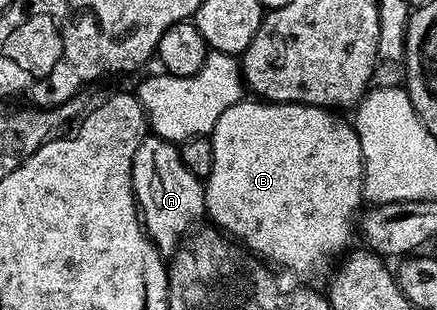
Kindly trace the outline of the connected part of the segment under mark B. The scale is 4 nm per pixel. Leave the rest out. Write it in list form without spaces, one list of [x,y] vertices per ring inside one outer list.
[[[240,100],[226,108],[209,135],[213,144],[213,168],[211,169],[211,175],[205,180],[203,192],[206,217],[208,219],[211,217],[216,222],[212,223],[220,231],[226,232],[232,239],[238,240],[250,253],[260,259],[266,260],[268,263],[276,262],[279,266],[288,266],[289,269],[296,270],[299,274],[319,274],[331,261],[333,261],[332,263],[336,261],[335,254],[340,253],[339,255],[342,255],[352,245],[352,243],[350,244],[351,226],[353,230],[351,217],[354,216],[355,218],[360,213],[361,207],[359,208],[359,205],[362,203],[364,205],[365,202],[363,191],[364,163],[359,137],[350,121],[342,122],[335,115],[338,113],[322,106],[306,106],[300,102],[251,101],[255,102]]]

